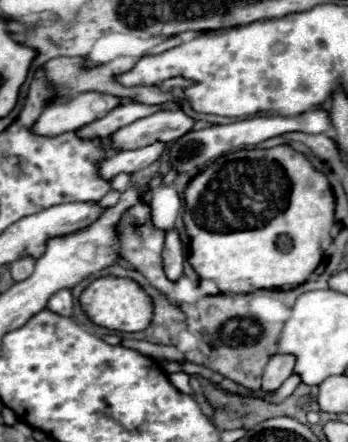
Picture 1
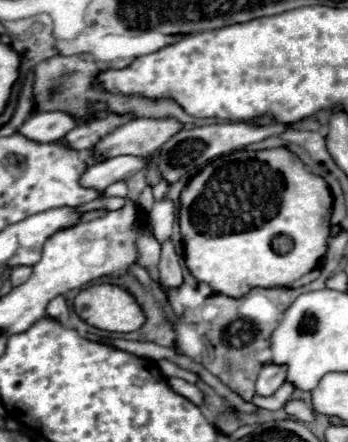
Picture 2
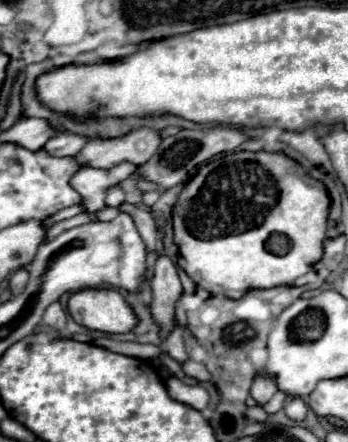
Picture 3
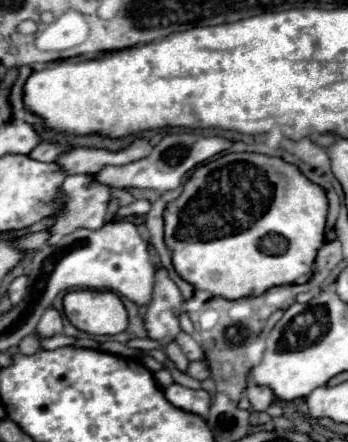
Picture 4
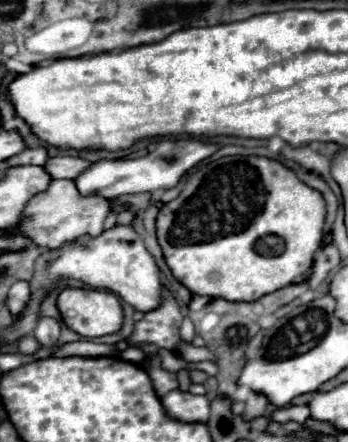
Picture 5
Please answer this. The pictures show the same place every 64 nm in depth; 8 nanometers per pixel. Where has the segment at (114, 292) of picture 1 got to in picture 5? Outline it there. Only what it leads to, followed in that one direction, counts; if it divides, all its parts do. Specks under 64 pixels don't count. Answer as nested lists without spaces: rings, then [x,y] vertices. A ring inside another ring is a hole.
[[[66,288],[58,296],[58,308],[60,314],[66,322],[68,328],[78,332],[84,338],[96,338],[96,336],[106,336],[114,334],[122,328],[124,322],[124,312],[122,306],[116,298],[116,294],[106,292],[106,290],[94,290],[94,288]]]

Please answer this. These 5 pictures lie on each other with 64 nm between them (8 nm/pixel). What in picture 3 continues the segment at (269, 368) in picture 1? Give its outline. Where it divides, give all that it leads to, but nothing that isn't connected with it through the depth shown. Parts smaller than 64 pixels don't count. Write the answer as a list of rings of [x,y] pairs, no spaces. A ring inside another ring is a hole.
[[[258,374],[256,376],[256,380],[254,380],[254,384],[252,384],[252,396],[254,396],[254,400],[258,402],[258,404],[266,404],[274,394],[276,394],[276,390],[278,390],[278,386],[276,386],[276,378],[274,376],[270,376],[270,374]]]

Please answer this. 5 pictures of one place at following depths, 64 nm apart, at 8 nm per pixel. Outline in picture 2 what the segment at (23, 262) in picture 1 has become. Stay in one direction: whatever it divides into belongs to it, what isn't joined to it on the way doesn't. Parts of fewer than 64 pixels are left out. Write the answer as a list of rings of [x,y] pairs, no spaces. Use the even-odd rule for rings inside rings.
[[[14,266],[14,268],[12,268],[12,274],[10,274],[12,286],[24,284],[24,280],[28,280],[30,274],[32,274],[32,266]]]

